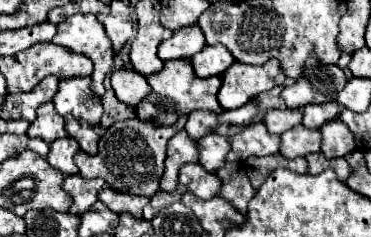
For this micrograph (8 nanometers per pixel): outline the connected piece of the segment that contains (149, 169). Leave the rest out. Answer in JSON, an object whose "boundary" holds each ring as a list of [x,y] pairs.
{"boundary":[[[182,115],[182,117],[178,117],[178,121],[174,125],[154,125],[154,121],[140,121],[140,119],[128,119],[128,121],[118,121],[118,123],[110,125],[98,141],[96,155],[88,155],[84,151],[78,151],[74,155],[80,175],[86,179],[102,177],[102,179],[106,179],[108,187],[122,191],[122,193],[152,197],[160,185],[168,141],[180,129],[184,129],[186,119],[188,117]]]}

